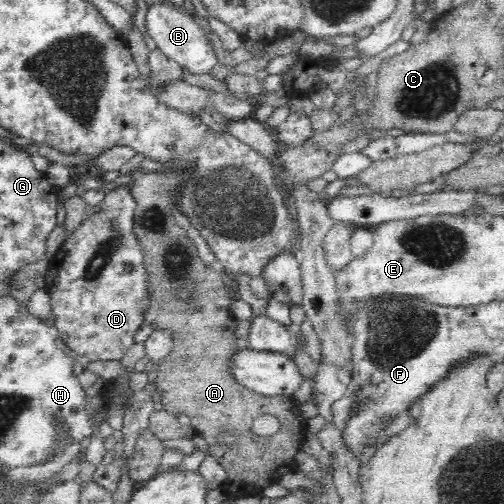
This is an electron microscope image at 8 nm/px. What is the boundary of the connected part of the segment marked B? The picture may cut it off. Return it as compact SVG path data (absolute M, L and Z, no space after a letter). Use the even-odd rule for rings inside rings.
M170 2L148 3L147 8L145 26L148 34L156 42L157 49L170 60L179 64L182 69L186 68L190 74L208 74L218 64L216 52L210 40L192 17L178 10Z

